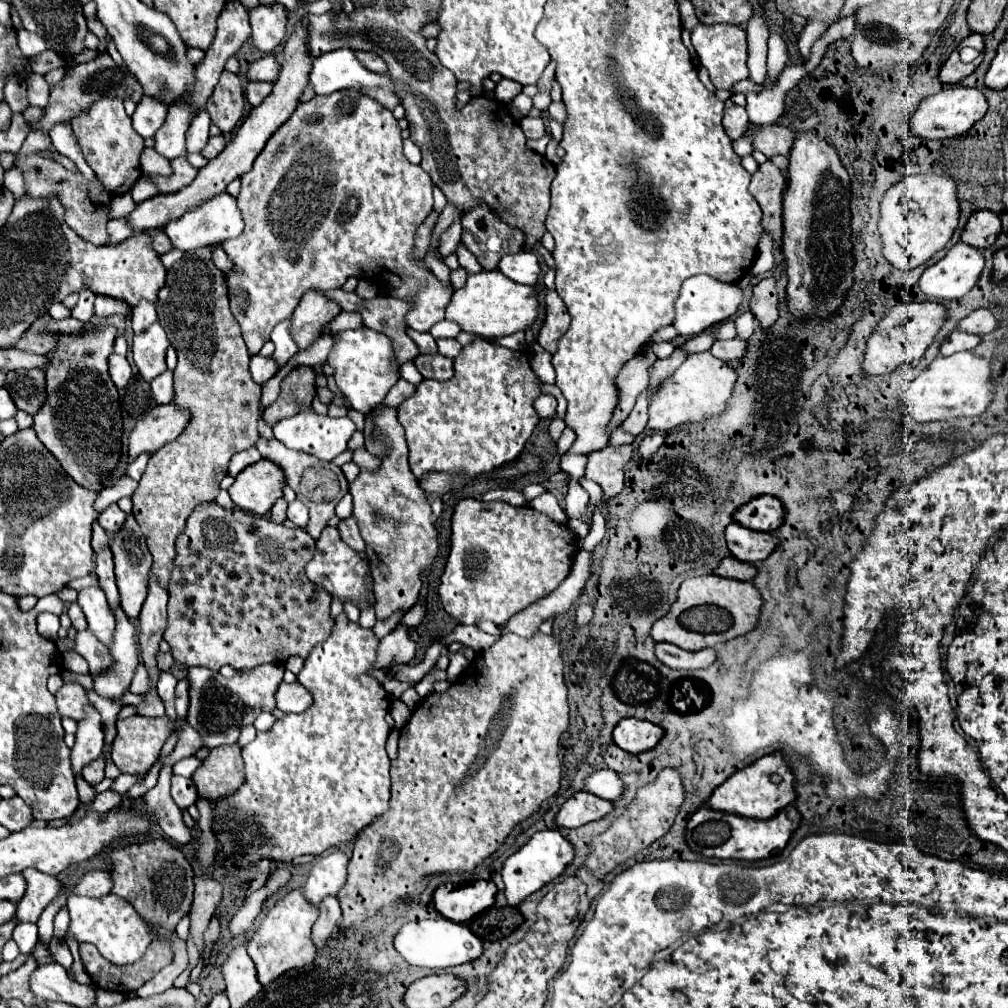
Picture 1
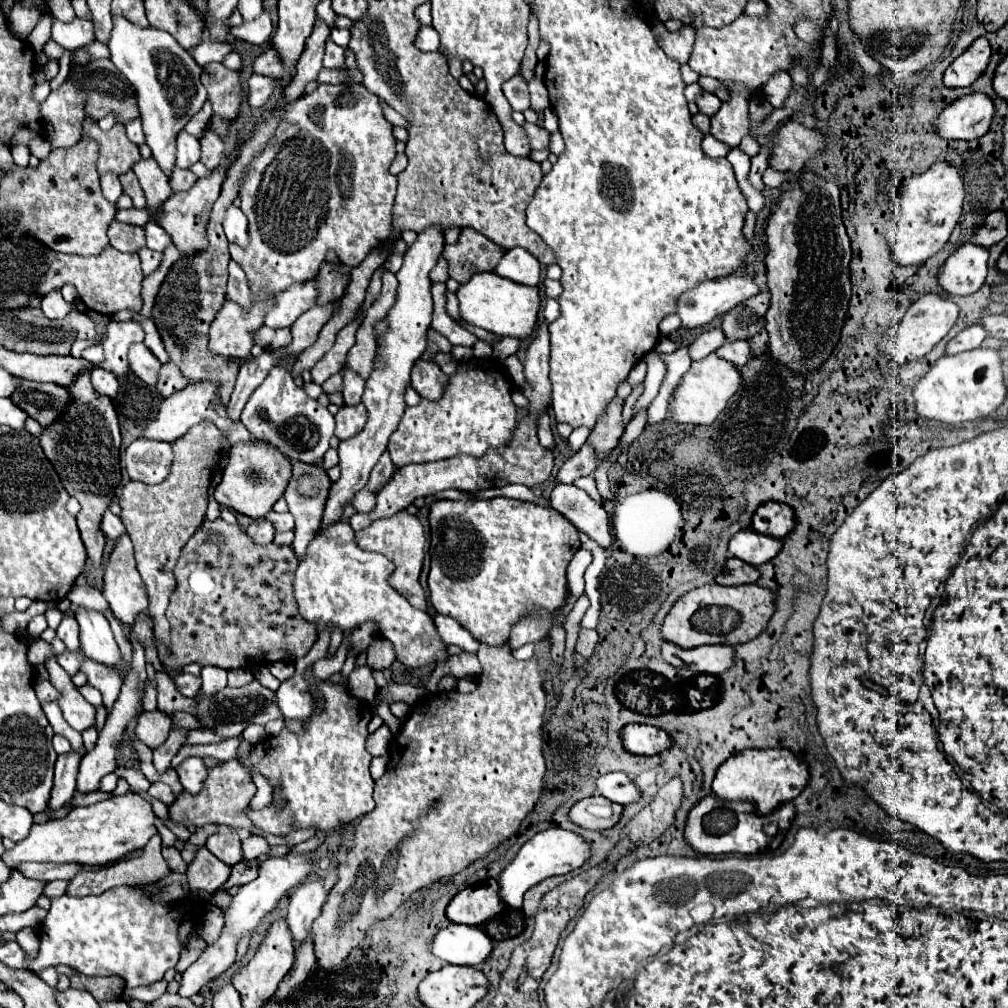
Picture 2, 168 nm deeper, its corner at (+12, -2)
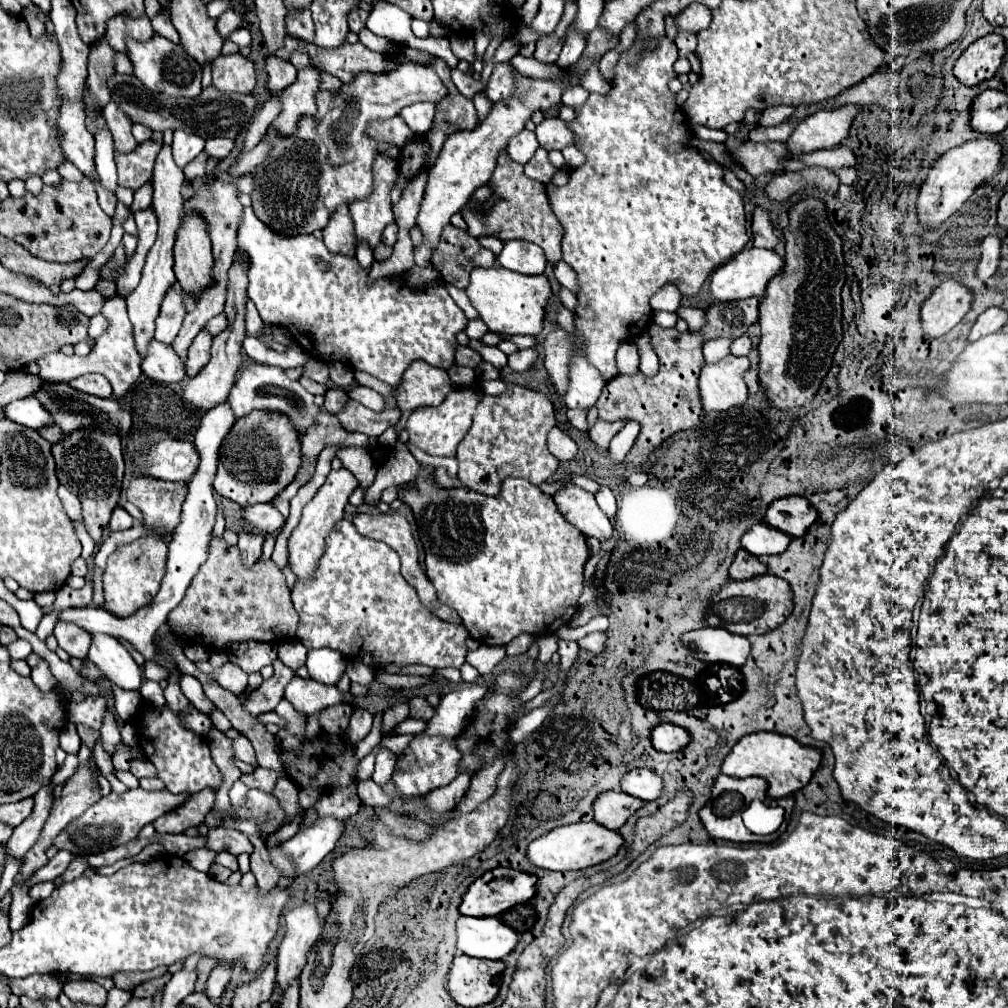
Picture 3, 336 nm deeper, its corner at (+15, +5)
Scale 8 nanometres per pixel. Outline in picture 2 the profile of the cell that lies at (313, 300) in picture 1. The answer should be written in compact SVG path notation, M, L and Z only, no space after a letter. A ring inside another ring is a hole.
M324 263L320 267L320 275L318 275L318 289L320 289L320 305L328 303L328 301L336 301L344 295L344 289L350 281L350 271L340 263L340 265L332 265L332 263Z

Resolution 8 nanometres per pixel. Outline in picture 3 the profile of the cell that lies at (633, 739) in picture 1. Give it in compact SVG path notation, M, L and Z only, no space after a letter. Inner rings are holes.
M659 724L651 730L651 744L659 752L677 752L689 744L689 734L675 724Z

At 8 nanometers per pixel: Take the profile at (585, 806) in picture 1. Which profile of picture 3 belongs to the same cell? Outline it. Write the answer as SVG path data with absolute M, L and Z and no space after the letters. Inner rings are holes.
M601 792L593 802L593 820L601 826L607 826L609 830L619 830L641 804L643 800L625 792Z

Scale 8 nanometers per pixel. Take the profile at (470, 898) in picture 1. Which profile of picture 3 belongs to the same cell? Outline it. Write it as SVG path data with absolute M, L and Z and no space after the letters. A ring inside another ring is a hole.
M495 868L485 872L481 878L477 878L469 890L463 894L463 900L459 904L459 912L463 916L475 916L475 918L485 918L485 916L497 916L503 910L527 902L529 898L535 896L535 882L537 878L513 868Z

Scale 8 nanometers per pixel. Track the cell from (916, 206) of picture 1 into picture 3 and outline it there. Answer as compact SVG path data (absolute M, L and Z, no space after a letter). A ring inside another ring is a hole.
M977 138L969 140L957 148L951 148L943 156L939 156L929 174L927 180L919 186L919 196L917 196L917 218L923 228L939 228L951 214L955 214L963 202L973 194L973 190L987 182L999 168L1001 168L1001 146L995 140L987 138Z

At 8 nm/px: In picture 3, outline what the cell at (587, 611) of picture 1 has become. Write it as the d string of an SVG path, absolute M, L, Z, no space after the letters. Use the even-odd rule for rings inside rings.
M591 632L591 634L583 636L581 640L577 640L577 644L583 650L589 650L593 654L599 654L603 650L603 646L605 646L605 632Z

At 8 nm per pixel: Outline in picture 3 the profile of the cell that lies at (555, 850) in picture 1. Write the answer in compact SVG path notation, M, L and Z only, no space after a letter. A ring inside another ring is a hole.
M593 820L591 822L575 822L575 824L553 828L547 834L535 838L527 846L525 858L533 866L543 868L543 870L561 870L561 872L565 872L565 870L583 870L587 866L609 860L619 850L621 844L623 844L623 838L617 832L607 830L605 826L599 826Z

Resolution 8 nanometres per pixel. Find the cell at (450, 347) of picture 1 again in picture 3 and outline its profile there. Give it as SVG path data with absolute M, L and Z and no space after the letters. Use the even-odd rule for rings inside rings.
M457 344L457 350L455 350L455 364L475 368L479 362L481 362L481 356L479 356L475 350L471 350L471 348L467 348L467 346L459 346L459 344Z

